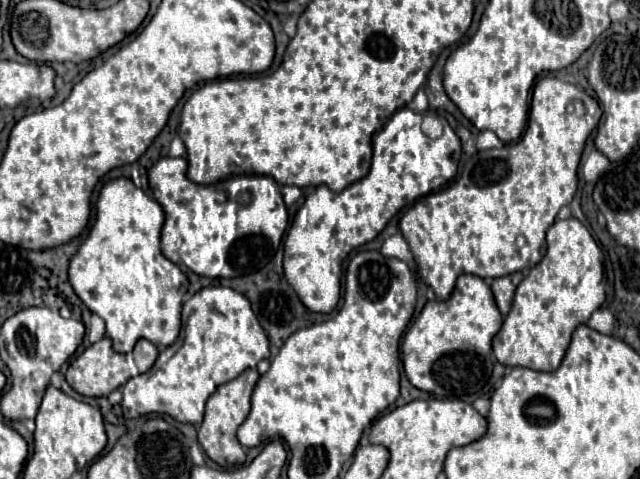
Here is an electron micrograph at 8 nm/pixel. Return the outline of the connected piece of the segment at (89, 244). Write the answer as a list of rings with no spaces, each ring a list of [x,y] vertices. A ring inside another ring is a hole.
[[[117,178],[109,180],[97,200],[95,224],[87,240],[79,246],[79,252],[69,262],[69,282],[83,304],[105,320],[107,336],[113,340],[113,350],[127,354],[133,350],[137,340],[145,338],[155,346],[171,346],[181,330],[181,302],[189,288],[187,276],[181,268],[163,256],[159,236],[163,228],[165,212],[157,200],[149,198],[131,180]]]

